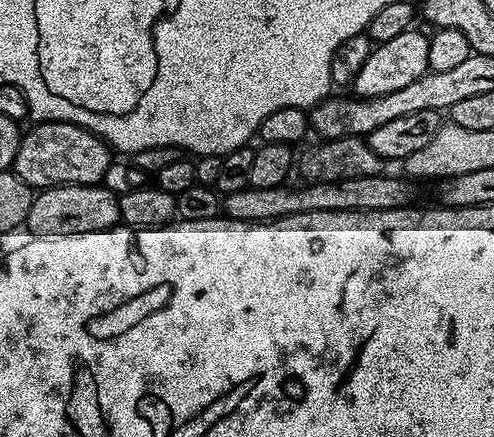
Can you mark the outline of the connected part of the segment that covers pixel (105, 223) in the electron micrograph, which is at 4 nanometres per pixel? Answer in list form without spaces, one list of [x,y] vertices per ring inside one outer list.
[[[106,184],[57,185],[34,194],[26,228],[32,229],[35,237],[56,237],[74,233],[92,233],[102,229],[113,229],[120,224],[119,199],[106,189]]]

